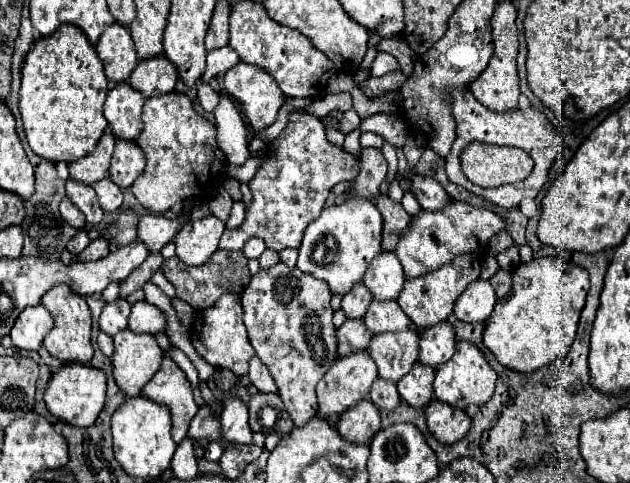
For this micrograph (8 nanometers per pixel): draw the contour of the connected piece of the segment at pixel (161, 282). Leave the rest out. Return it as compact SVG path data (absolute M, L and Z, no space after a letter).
M160 270L154 274L154 278L152 278L152 284L156 284L156 286L158 286L158 288L160 288L160 290L162 290L162 292L168 296L168 298L174 298L174 296L176 296L176 292L174 292L174 286L172 286L172 284L166 280L166 276L164 276Z

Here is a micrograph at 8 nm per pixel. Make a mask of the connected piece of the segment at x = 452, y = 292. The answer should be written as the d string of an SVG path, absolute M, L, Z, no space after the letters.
M474 254L458 256L454 262L442 266L442 270L430 272L422 278L406 280L404 290L398 296L398 304L404 310L404 314L418 326L418 328L430 328L438 322L446 322L448 316L454 312L454 304L460 298L460 294L466 290L466 286L480 276L480 258Z

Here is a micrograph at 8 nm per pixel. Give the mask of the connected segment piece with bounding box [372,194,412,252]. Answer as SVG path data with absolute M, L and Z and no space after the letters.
M380 194L378 198L372 200L376 204L376 208L382 212L384 216L384 232L382 232L382 248L386 252L392 252L398 244L398 238L402 234L402 230L406 230L410 226L410 214L406 214L406 210L392 202L388 196Z

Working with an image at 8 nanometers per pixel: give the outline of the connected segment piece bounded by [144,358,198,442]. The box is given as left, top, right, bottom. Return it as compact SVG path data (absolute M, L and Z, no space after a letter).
M164 358L160 370L144 386L144 394L152 402L170 408L172 438L174 442L182 442L188 434L190 420L198 412L198 406L192 398L192 386L186 380L186 374L170 358Z

